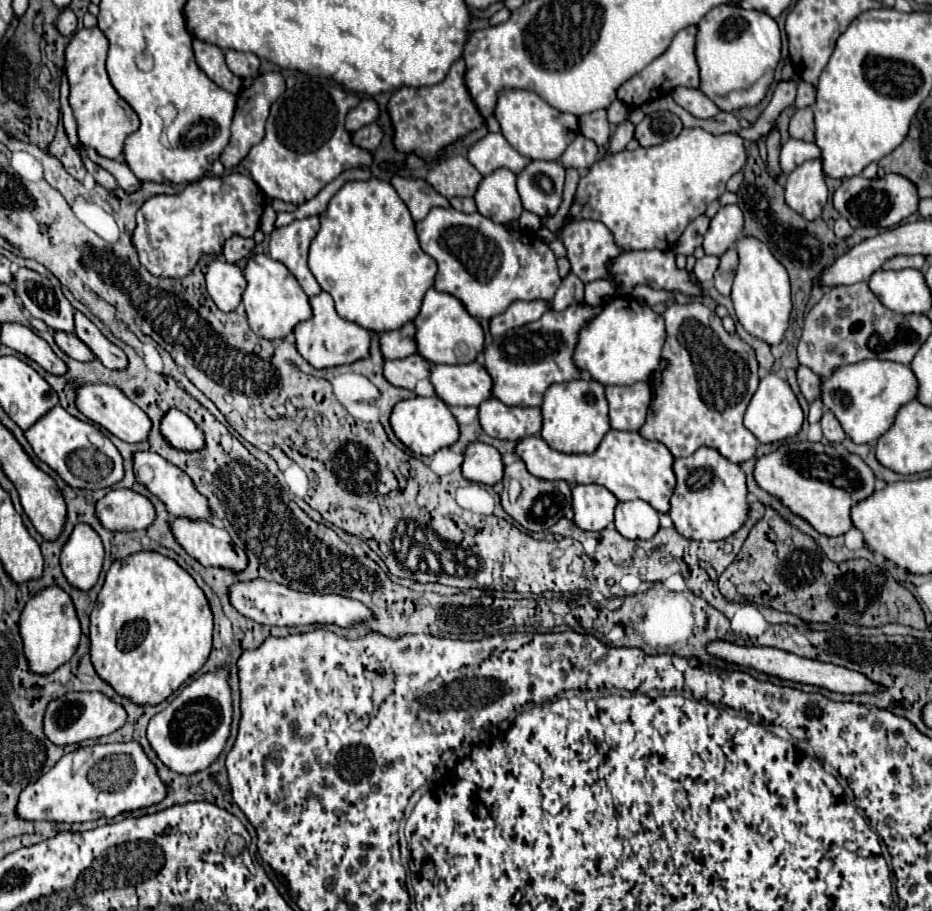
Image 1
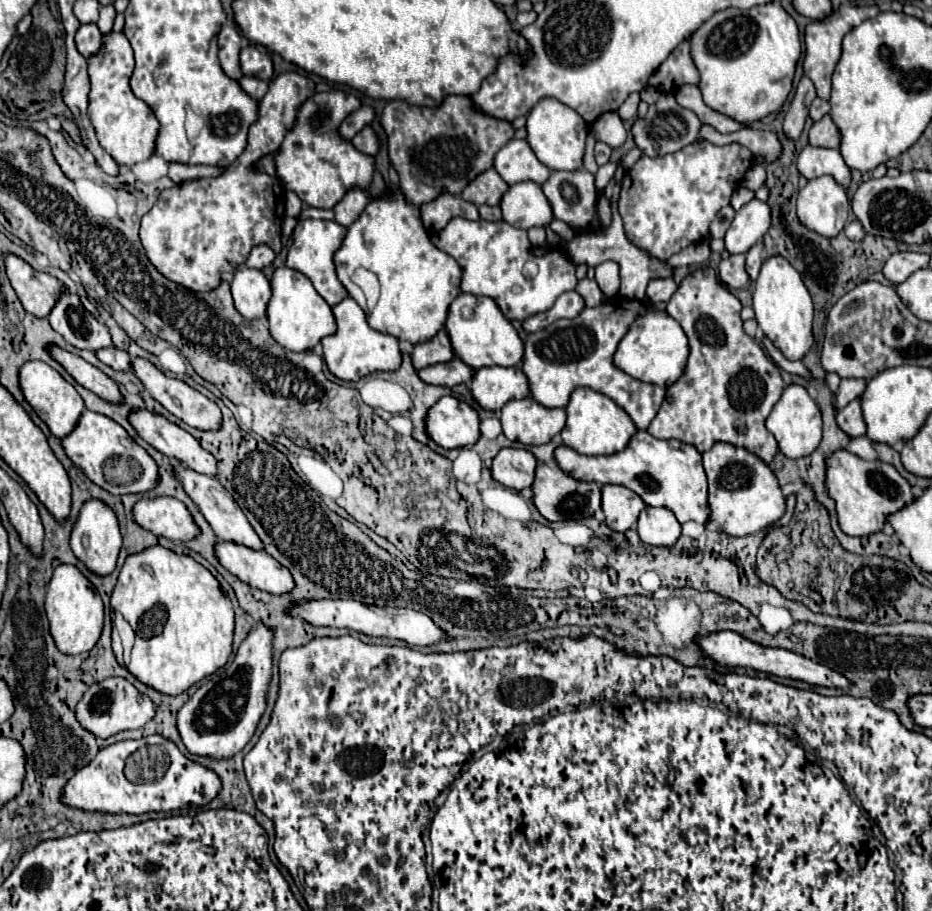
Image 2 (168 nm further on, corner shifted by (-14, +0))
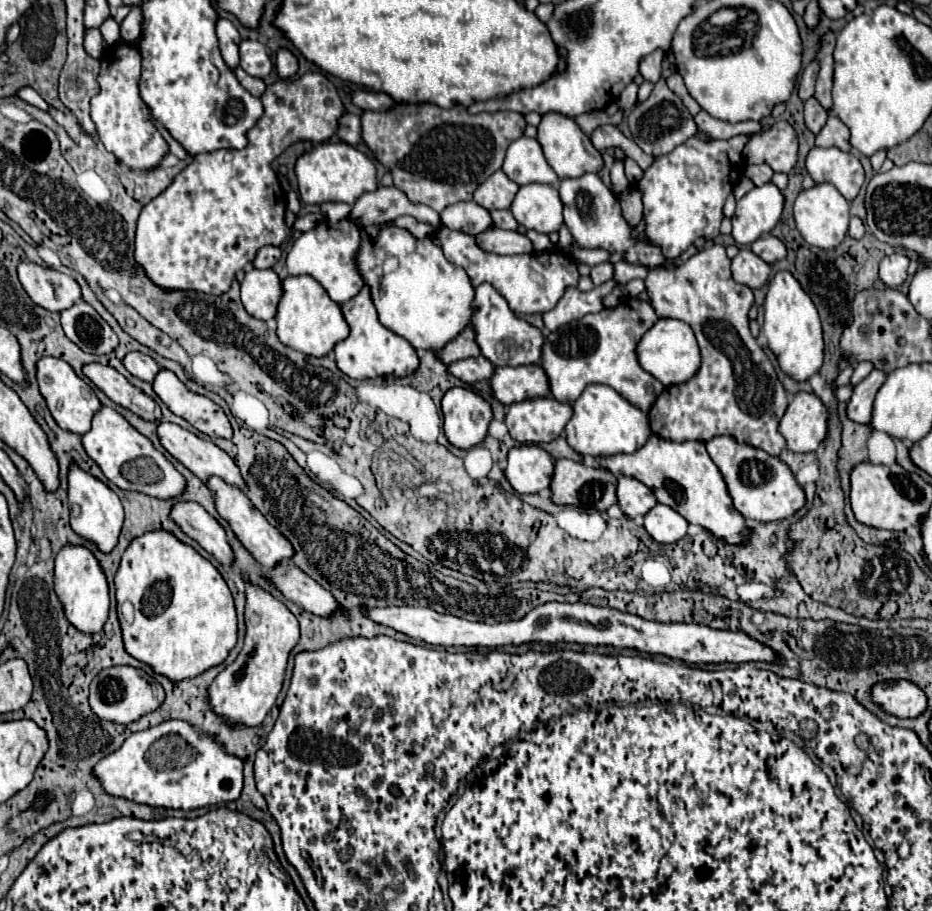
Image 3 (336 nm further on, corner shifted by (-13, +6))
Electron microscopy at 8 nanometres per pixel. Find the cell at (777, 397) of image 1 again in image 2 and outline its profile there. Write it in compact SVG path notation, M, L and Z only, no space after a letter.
M789 385L779 403L775 403L769 419L767 419L767 429L775 435L779 443L779 451L791 459L807 457L811 455L817 445L821 443L821 411L817 403L809 397L807 389L801 385Z

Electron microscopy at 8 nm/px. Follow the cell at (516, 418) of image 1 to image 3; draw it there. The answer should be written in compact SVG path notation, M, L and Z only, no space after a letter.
M552 397L512 403L506 411L506 427L518 443L548 443L556 439L572 417L572 405Z

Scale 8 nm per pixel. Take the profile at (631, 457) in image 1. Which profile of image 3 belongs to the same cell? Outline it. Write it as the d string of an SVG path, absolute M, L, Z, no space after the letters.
M650 435L646 445L634 453L618 453L608 457L596 457L598 465L614 475L624 475L642 481L652 489L658 503L678 511L688 523L700 525L714 533L718 539L728 543L744 543L748 527L744 517L734 509L732 499L726 491L726 483L710 459L702 441L670 441L658 435Z

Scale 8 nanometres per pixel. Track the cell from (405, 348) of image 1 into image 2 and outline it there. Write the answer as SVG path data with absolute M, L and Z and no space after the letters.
M439 331L433 339L415 345L415 349L411 353L411 359L413 359L415 369L423 369L423 367L429 367L429 365L453 361L455 351L453 351L453 345L449 341L449 333Z

